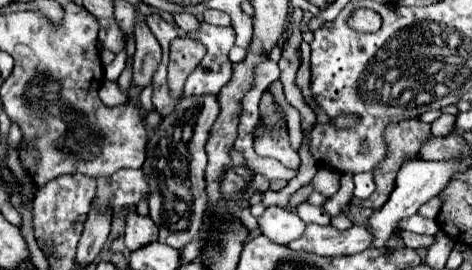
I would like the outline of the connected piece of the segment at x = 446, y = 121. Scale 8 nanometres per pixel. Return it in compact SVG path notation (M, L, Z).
M443 113L439 118L431 123L431 132L433 135L447 135L452 132L456 117Z

